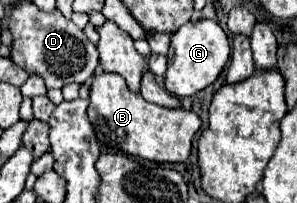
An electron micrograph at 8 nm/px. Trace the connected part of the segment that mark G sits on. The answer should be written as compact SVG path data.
M197 20L183 24L171 36L171 52L167 56L167 74L165 74L167 92L181 98L193 96L195 92L207 88L221 74L223 66L229 62L229 56L231 56L229 38L215 20Z

